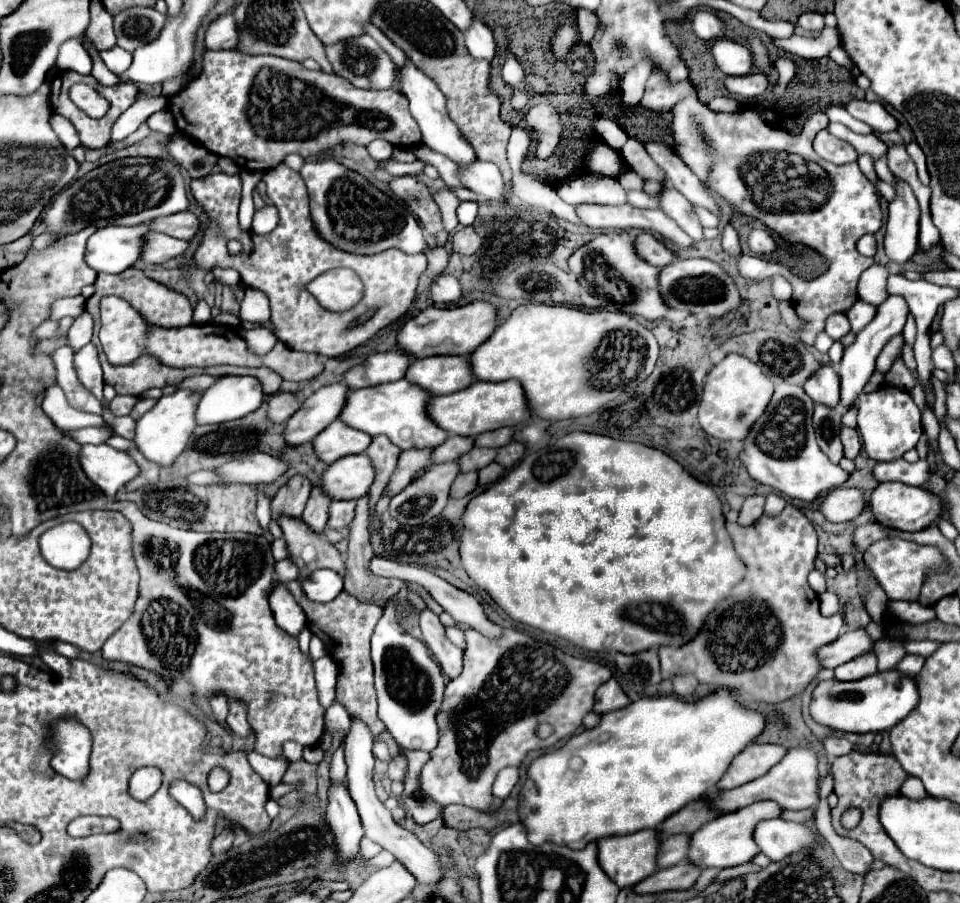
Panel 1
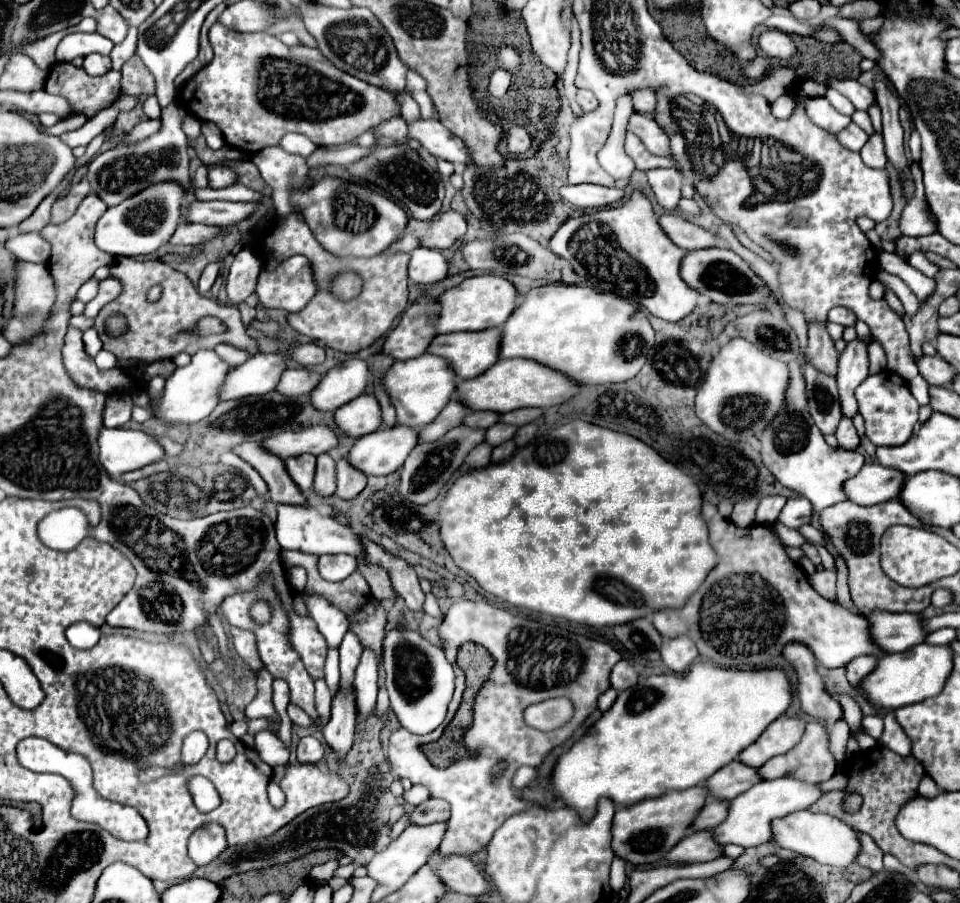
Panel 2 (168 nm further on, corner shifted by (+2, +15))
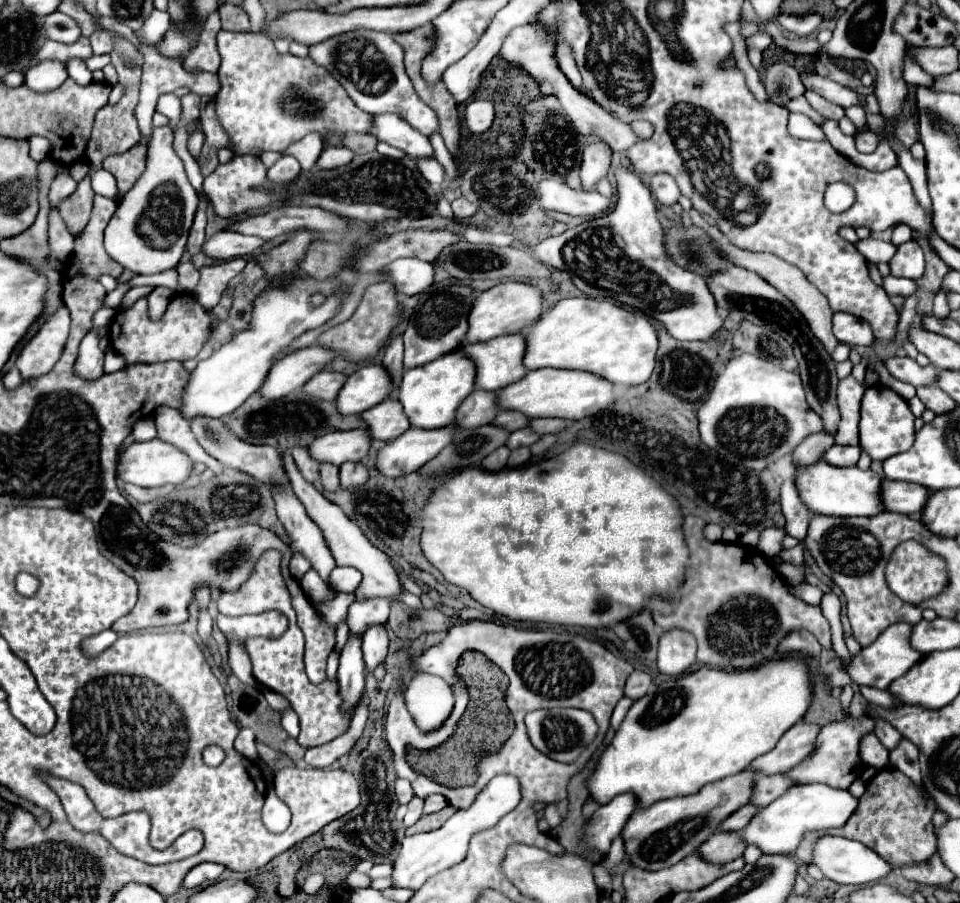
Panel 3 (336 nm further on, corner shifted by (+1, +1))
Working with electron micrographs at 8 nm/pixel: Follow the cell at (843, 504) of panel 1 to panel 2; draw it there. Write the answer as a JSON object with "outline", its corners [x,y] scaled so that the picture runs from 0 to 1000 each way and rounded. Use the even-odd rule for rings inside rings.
{"outline":[[[901,513],[899,519],[884,530],[878,542],[884,555],[893,559],[914,559],[928,555],[939,546],[945,526],[930,517],[920,517],[916,513]]]}

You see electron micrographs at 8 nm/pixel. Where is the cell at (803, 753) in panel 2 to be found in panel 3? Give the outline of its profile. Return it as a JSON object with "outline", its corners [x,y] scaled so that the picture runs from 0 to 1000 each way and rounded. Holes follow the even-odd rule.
{"outline":[[[885,794],[883,798],[869,798],[869,801],[858,803],[852,812],[850,829],[846,832],[846,836],[842,836],[842,841],[838,841],[838,845],[829,847],[819,858],[829,869],[858,867],[858,869],[865,869],[869,874],[883,874],[885,867],[898,854],[898,845],[896,845],[896,838],[894,838],[894,821],[900,812],[904,812],[908,807],[910,807],[910,801],[908,801],[906,794],[896,794],[896,796]]]}

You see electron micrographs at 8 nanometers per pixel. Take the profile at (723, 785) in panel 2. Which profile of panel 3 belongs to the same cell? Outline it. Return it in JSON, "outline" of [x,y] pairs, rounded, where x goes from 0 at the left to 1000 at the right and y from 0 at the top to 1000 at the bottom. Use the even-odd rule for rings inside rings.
{"outline":[[[790,858],[785,863],[785,874],[783,874],[781,891],[798,894],[800,889],[804,889],[804,885],[813,883],[823,869],[825,869],[825,865],[819,858],[804,858],[804,860]]]}

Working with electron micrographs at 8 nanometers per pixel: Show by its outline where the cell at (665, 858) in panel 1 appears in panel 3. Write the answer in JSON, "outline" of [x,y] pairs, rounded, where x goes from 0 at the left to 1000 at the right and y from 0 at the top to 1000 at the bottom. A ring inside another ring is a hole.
{"outline":[[[783,891],[771,894],[769,898],[765,898],[763,903],[758,903],[758,907],[754,907],[750,911],[750,920],[756,920],[756,922],[763,922],[763,920],[769,922],[769,920],[773,920],[779,914],[779,909],[783,907],[783,903],[788,903],[788,898],[790,898],[790,894],[783,894]]]}

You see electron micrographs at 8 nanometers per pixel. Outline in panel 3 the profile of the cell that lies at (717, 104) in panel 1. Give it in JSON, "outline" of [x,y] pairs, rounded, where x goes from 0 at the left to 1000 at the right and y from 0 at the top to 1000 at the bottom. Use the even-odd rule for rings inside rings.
{"outline":[[[806,70],[800,74],[796,96],[800,103],[800,112],[808,116],[819,116],[823,110],[840,101],[833,90],[833,81],[825,72],[819,72],[819,70]]]}

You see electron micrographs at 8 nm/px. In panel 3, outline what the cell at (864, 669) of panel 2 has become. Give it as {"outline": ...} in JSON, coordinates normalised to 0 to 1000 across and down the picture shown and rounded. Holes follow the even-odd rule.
{"outline":[[[910,794],[910,801],[913,801],[910,812],[913,812],[913,816],[919,821],[919,825],[925,827],[925,829],[931,829],[931,827],[935,825],[935,821],[940,818],[940,814],[938,814],[925,798],[921,798],[921,796],[917,796],[917,794]]]}

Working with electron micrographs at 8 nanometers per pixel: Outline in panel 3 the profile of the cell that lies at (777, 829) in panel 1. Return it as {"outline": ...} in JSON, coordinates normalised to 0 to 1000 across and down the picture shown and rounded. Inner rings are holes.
{"outline":[[[854,925],[848,934],[848,945],[846,945],[846,958],[850,958],[860,973],[871,976],[871,978],[888,978],[888,980],[898,980],[906,976],[915,976],[927,967],[927,960],[917,947],[913,947],[908,940],[898,936],[896,931],[879,929],[873,925]]]}

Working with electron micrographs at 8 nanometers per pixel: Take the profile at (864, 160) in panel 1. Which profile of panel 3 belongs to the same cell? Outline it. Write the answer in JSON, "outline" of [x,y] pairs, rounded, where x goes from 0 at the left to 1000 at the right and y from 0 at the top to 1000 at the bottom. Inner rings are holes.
{"outline":[[[885,118],[881,123],[881,130],[885,130],[885,134],[892,138],[892,143],[902,141],[902,125],[900,125],[898,118]]]}

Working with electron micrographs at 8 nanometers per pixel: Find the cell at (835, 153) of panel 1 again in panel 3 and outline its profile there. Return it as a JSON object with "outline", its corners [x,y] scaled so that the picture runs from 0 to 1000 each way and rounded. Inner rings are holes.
{"outline":[[[906,145],[894,147],[890,154],[892,154],[892,165],[894,165],[896,169],[908,169],[908,167],[913,165],[913,161],[915,161],[913,150],[908,150]]]}

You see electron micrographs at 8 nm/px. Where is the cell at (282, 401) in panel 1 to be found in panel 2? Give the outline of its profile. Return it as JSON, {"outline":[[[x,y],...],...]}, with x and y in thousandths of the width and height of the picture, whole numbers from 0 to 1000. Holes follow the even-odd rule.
{"outline":[[[316,406],[299,409],[289,426],[289,433],[295,437],[316,437],[316,435],[324,435],[332,422],[334,415],[328,411],[320,411]]]}

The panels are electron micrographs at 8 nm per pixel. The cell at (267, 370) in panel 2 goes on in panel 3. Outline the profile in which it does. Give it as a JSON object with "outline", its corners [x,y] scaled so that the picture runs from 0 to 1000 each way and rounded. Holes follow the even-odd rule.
{"outline":[[[319,384],[306,389],[283,404],[269,435],[279,444],[294,442],[296,437],[313,431],[327,413],[331,413],[348,395],[350,391],[335,384]]]}

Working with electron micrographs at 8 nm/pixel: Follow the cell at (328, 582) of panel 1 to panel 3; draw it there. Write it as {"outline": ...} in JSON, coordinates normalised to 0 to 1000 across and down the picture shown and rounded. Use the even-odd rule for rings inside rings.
{"outline":[[[348,628],[342,646],[350,657],[369,657],[375,648],[375,641],[377,637],[369,628]]]}

